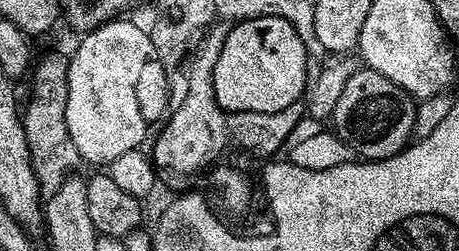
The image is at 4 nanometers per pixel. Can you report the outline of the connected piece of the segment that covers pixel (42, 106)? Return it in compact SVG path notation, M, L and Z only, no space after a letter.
M48 53L40 62L37 60L30 73L32 94L28 97L28 106L23 106L22 109L26 143L32 156L34 175L40 184L40 192L44 195L56 192L61 181L75 170L72 168L81 164L78 147L74 147L74 139L70 139L70 131L66 127L68 63L69 58L60 53Z

